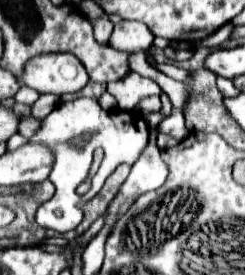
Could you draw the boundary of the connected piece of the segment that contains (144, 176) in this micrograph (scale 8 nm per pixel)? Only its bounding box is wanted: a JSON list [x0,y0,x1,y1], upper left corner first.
[104,128,168,234]

